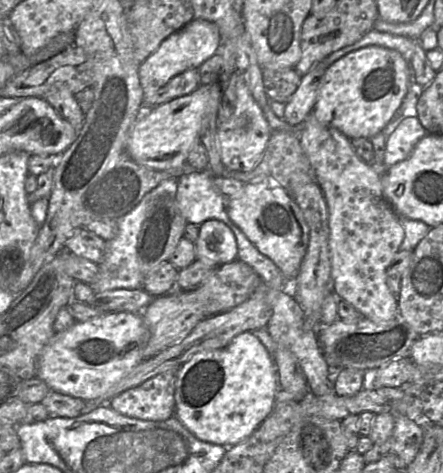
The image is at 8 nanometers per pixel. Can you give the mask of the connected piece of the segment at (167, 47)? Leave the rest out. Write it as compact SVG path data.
M193 19L167 37L138 67L140 84L144 94L142 112L152 108L148 103L152 103L152 97L171 78L188 69L198 69L205 60L220 52L221 43L217 25L203 19Z

